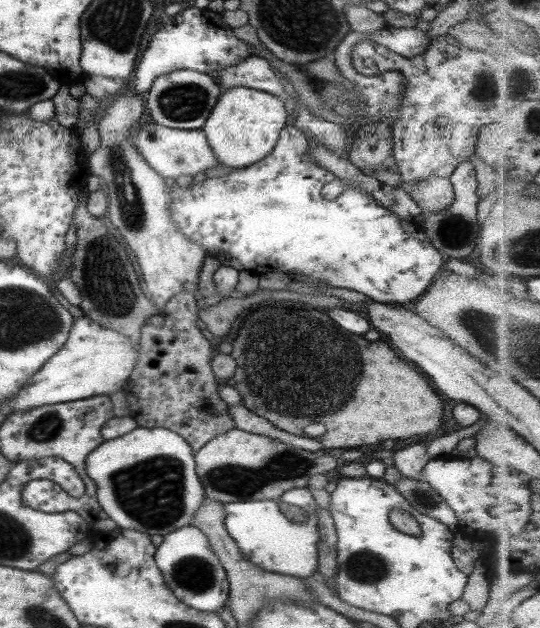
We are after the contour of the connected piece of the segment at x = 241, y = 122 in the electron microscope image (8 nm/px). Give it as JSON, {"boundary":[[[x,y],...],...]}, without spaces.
{"boundary":[[[237,86],[222,91],[200,129],[221,164],[231,168],[243,168],[265,158],[271,152],[285,126],[285,119],[282,98],[253,88]]]}

